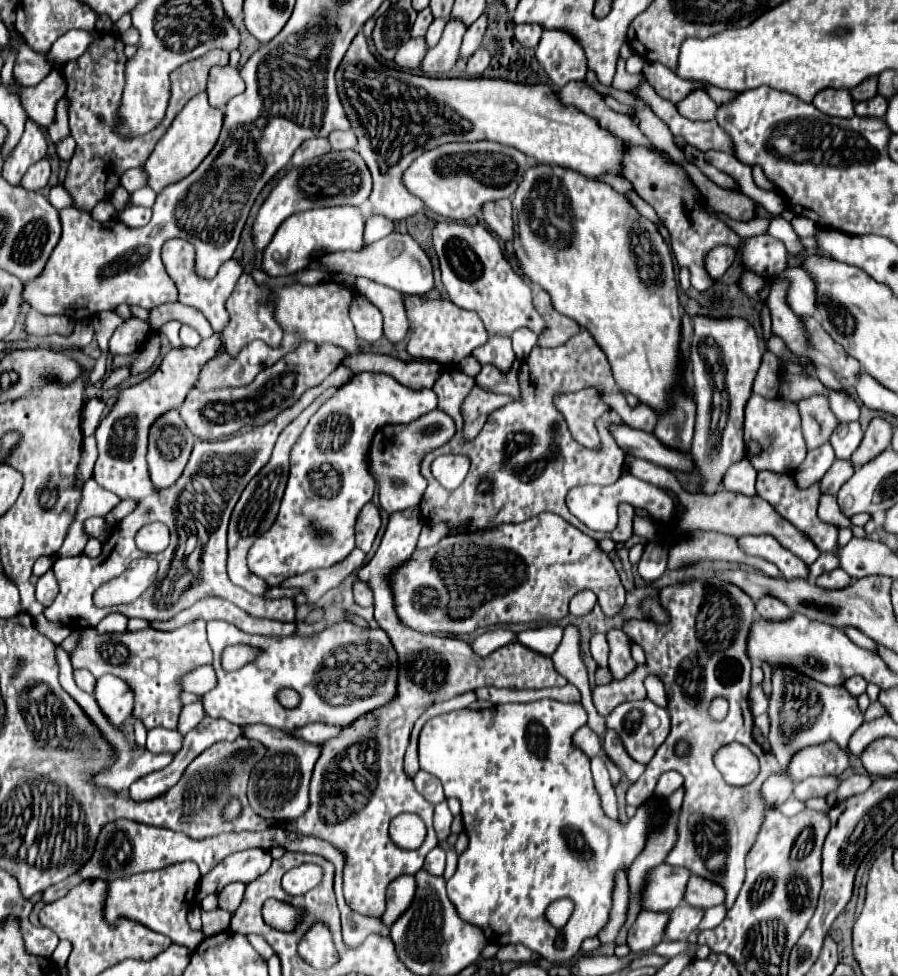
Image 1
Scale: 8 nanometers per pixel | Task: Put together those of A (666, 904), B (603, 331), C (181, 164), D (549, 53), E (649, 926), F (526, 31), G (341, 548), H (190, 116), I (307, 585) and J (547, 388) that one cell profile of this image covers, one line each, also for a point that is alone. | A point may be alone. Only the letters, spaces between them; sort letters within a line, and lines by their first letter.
A
B
C H
D
E
F
G
I
J

